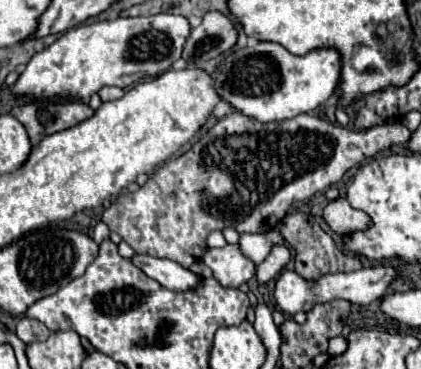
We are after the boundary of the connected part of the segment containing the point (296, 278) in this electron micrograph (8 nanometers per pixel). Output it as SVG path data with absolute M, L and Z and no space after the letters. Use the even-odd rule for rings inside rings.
M370 267L370 269L352 271L352 273L324 273L318 279L304 279L296 271L286 269L286 271L282 271L282 275L276 281L274 297L276 297L278 307L288 315L294 315L298 311L306 313L316 303L328 303L334 299L346 299L354 305L370 305L372 301L386 295L388 285L392 283L394 277L396 277L396 273L392 267Z

